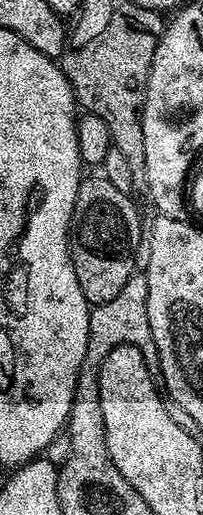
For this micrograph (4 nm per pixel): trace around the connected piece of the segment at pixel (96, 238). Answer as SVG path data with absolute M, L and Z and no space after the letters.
M102 175L85 176L80 182L68 228L68 250L74 275L78 275L78 287L82 287L82 295L86 295L89 306L110 303L110 299L126 287L135 270L134 251L142 228L140 213L132 199Z

